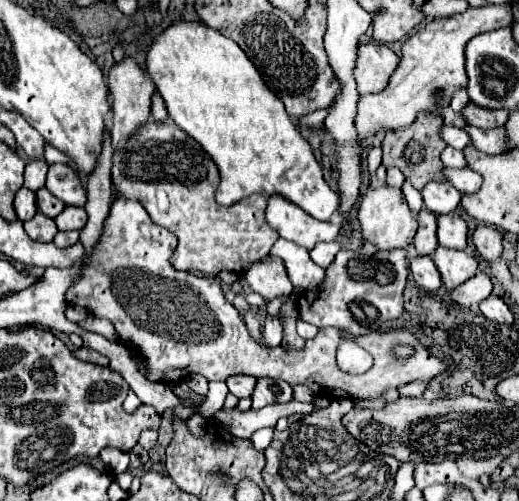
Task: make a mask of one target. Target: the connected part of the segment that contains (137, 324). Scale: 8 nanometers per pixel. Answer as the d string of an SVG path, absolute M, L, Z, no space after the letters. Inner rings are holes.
M114 194L114 202L110 208L110 218L106 220L104 236L98 244L98 250L88 258L88 264L82 270L82 278L66 292L68 304L84 306L90 314L98 318L106 318L114 324L118 332L118 342L130 344L140 350L140 356L148 360L150 366L150 380L154 382L170 382L182 380L190 374L198 372L208 380L226 380L232 374L248 374L254 378L274 378L286 380L288 384L306 384L316 396L326 396L330 400L338 398L370 398L380 396L386 388L398 388L412 380L432 380L436 374L446 370L446 364L428 354L428 350L416 340L414 334L408 330L392 330L392 332L374 332L372 344L368 342L366 348L372 350L374 364L364 374L348 374L336 366L336 348L342 342L342 330L334 328L320 328L316 338L306 342L306 348L300 352L284 352L278 348L264 348L260 346L248 332L246 324L240 318L240 312L224 298L222 288L214 278L194 276L190 272L176 270L170 262L174 248L178 246L178 238L170 234L166 228L156 226L148 212L140 206L140 202L128 200L122 194ZM394 346L414 346L414 354L410 358L394 358Z

